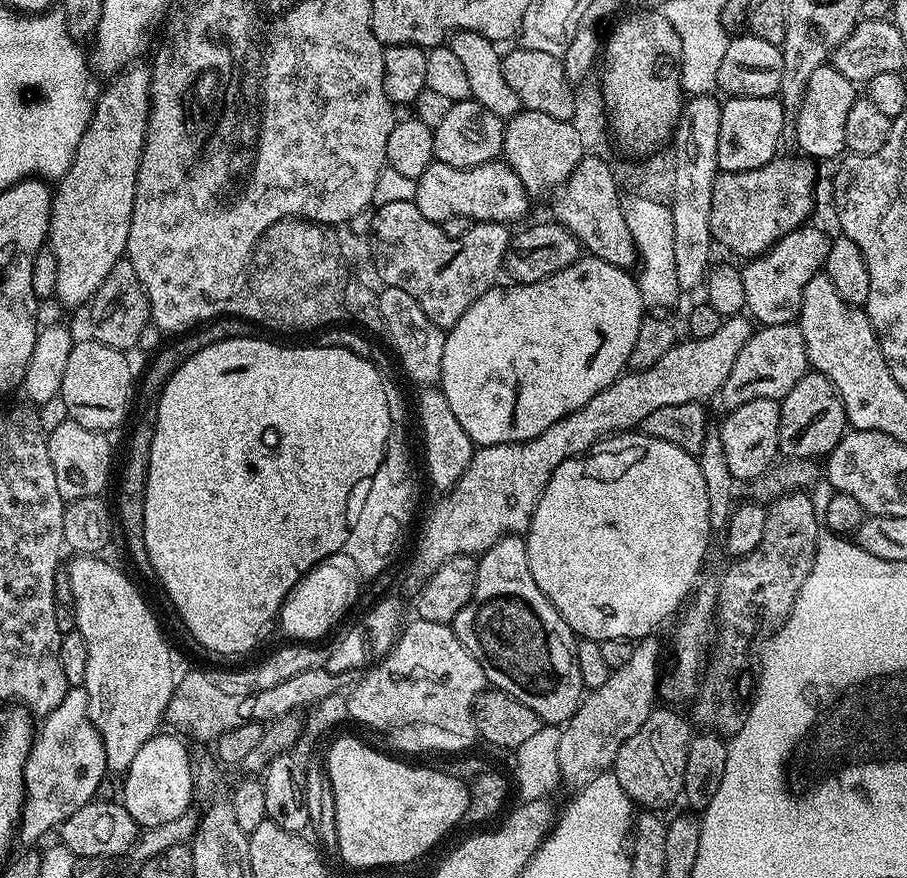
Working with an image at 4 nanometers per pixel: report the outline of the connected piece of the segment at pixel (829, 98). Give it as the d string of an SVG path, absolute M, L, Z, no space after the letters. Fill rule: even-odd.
M831 66L819 68L814 70L814 74L810 74L810 82L806 82L802 102L794 110L796 144L804 151L801 153L805 157L816 162L832 159L835 161L845 151L846 114L850 114L850 106L854 106L858 99L856 88L853 80L846 78L846 74Z

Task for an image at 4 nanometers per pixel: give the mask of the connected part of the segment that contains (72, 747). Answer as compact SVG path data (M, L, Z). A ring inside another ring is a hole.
M83 686L69 687L66 698L49 714L39 721L32 738L32 749L24 767L24 807L20 809L18 821L18 840L24 846L32 846L48 831L59 829L60 823L74 810L82 810L90 801L97 799L100 783L109 775L106 750L102 738L88 717L88 695Z

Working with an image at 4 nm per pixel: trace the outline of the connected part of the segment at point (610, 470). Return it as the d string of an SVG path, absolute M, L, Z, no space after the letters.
M633 430L601 440L595 448L591 448L582 456L572 456L554 470L550 482L546 482L542 498L532 515L532 525L528 527L526 533L528 565L530 574L534 574L534 582L538 582L538 590L542 590L546 598L550 598L558 614L562 614L562 618L577 637L595 641L622 638L639 642L651 637L655 633L652 631L667 616L675 617L681 605L689 599L690 593L698 584L696 575L704 564L704 555L708 552L708 539L713 539L713 536L710 502L706 499L706 481L702 478L699 459L693 453L673 446L671 442L666 442L662 438L648 436L642 430Z

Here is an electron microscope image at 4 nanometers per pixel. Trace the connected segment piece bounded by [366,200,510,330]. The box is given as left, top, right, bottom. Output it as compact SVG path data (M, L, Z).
M415 200L389 202L377 207L366 236L366 240L370 242L372 264L380 275L379 283L389 288L406 290L406 294L410 294L410 298L414 298L414 302L422 306L426 318L430 318L430 322L434 322L441 330L452 328L454 322L458 322L458 318L466 314L471 304L499 281L496 279L501 279L509 239L509 225L483 222L473 223L472 228L462 234L462 238L446 238L439 223L428 220L418 210Z

